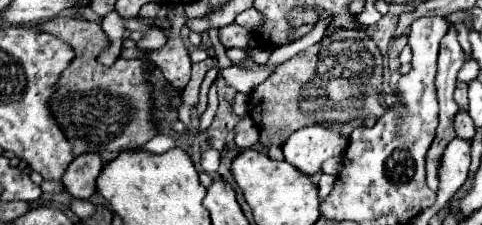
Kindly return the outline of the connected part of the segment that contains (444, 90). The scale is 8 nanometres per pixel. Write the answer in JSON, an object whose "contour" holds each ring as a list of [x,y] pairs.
{"contour":[[[454,23],[448,25],[448,33],[446,37],[442,39],[440,43],[440,57],[438,57],[438,75],[436,75],[436,89],[438,89],[438,103],[440,103],[440,125],[438,125],[438,133],[436,133],[436,139],[428,151],[428,157],[426,157],[426,177],[428,177],[428,187],[432,191],[438,191],[438,185],[440,185],[440,179],[438,179],[438,169],[440,169],[440,155],[444,153],[444,147],[448,145],[448,141],[452,141],[456,137],[454,133],[454,115],[458,111],[458,105],[452,97],[454,89],[456,89],[456,77],[458,77],[458,71],[464,63],[464,51],[458,43],[458,31],[454,27]]]}

